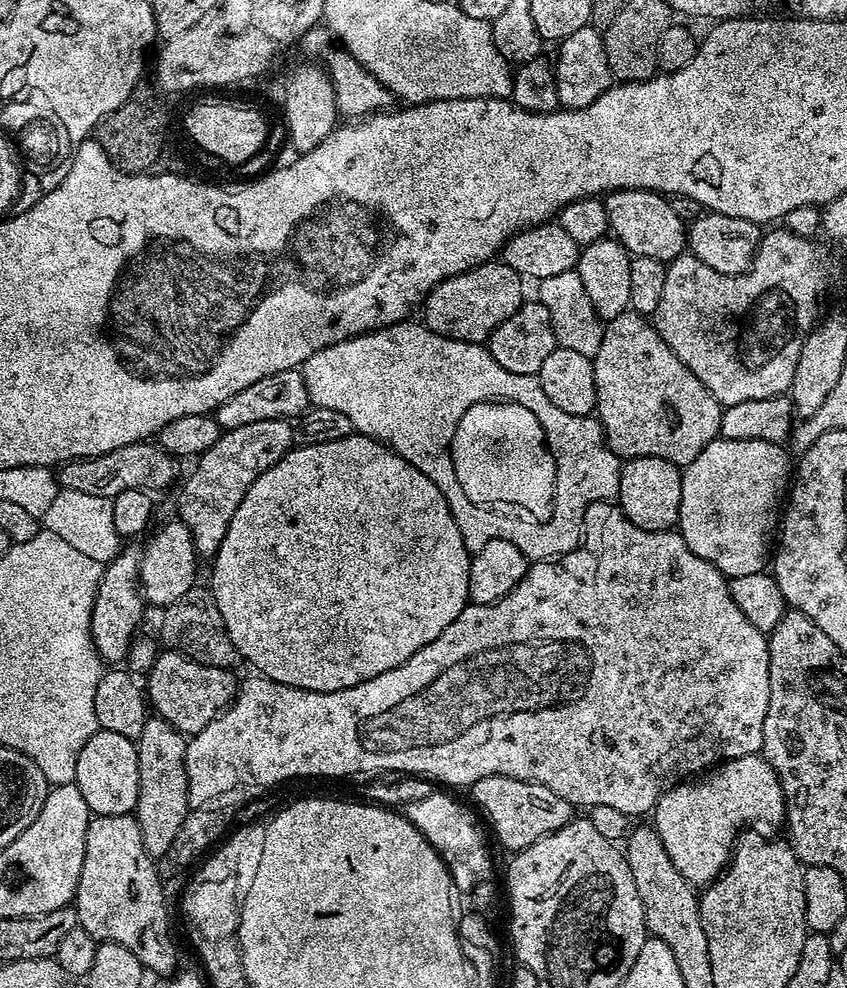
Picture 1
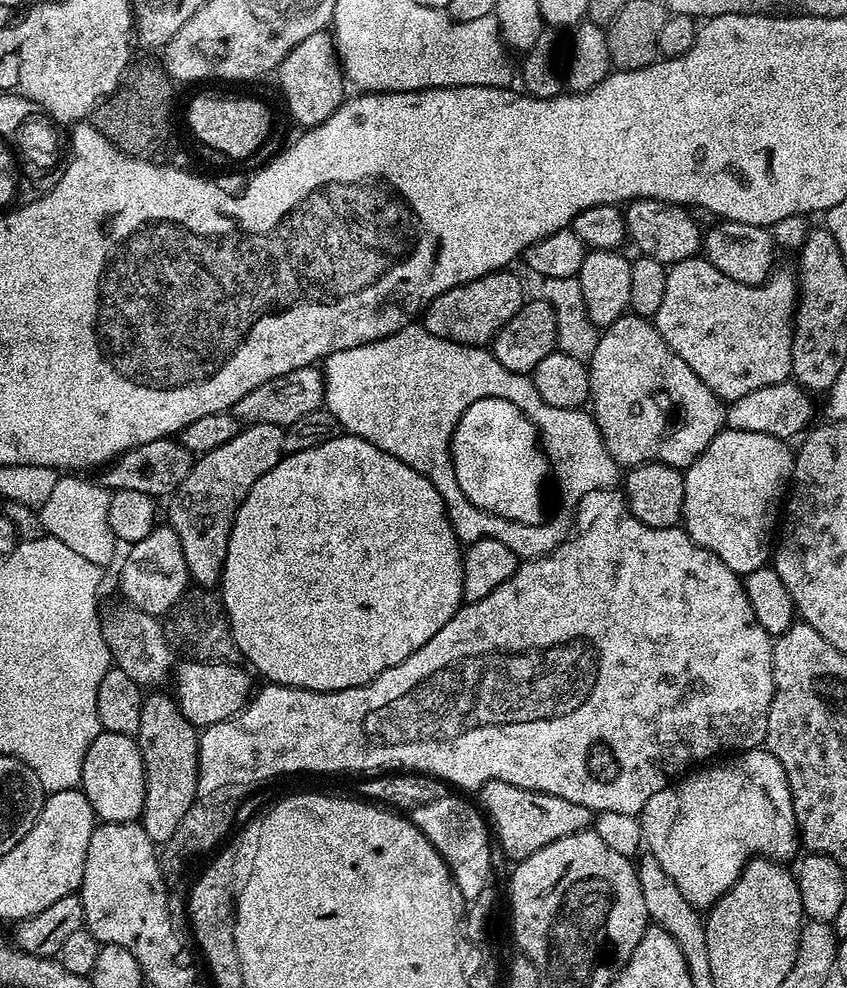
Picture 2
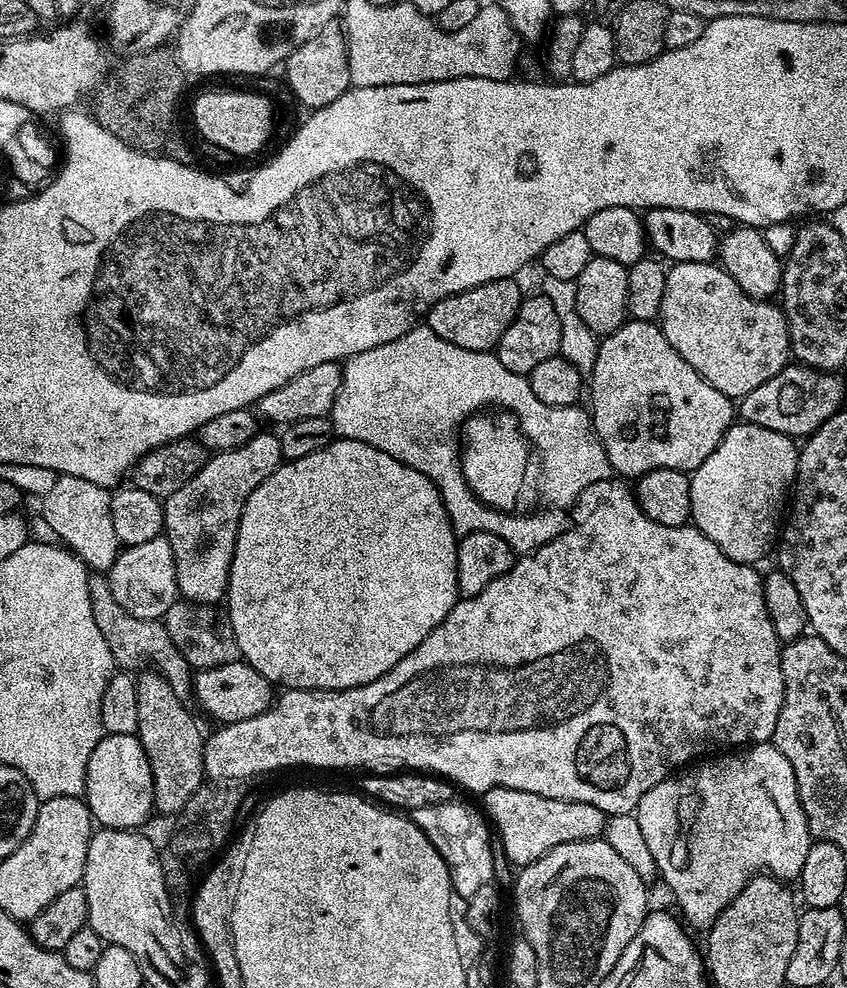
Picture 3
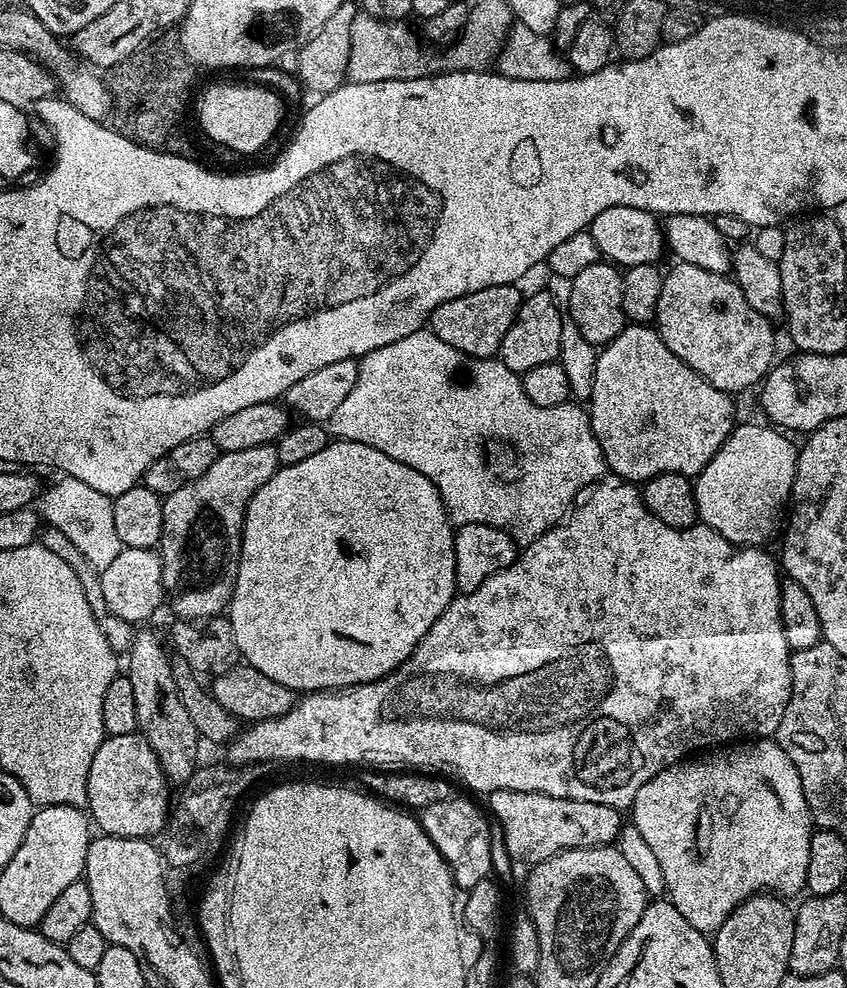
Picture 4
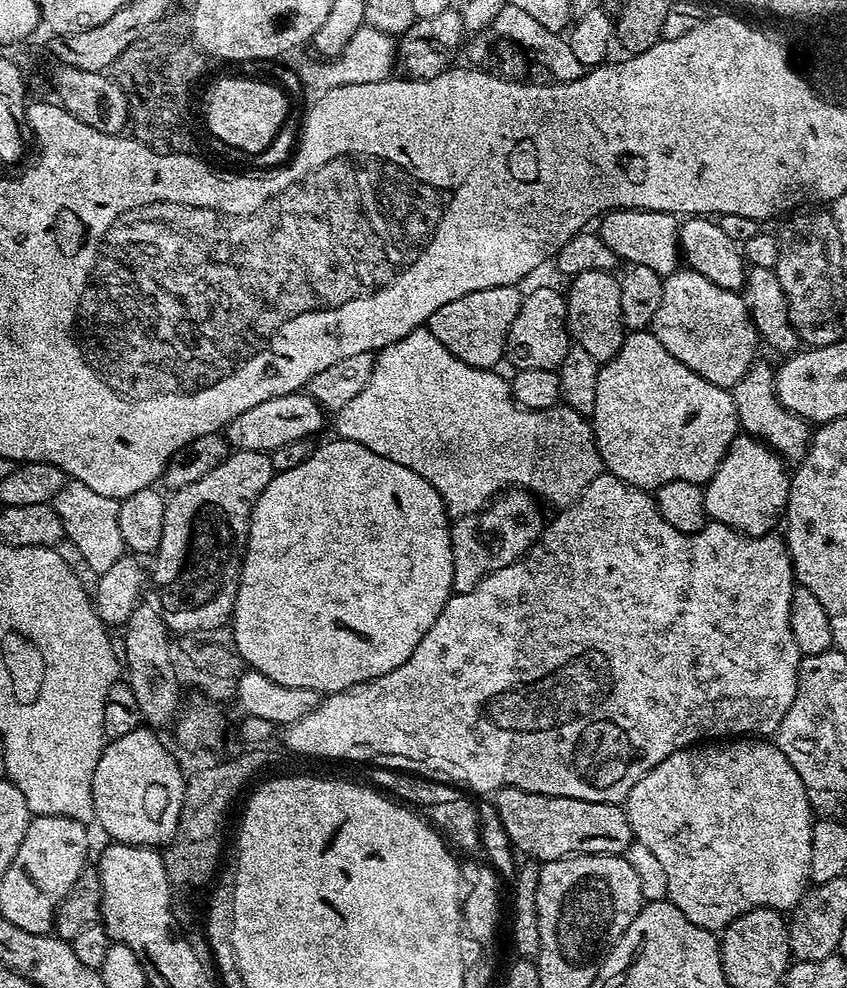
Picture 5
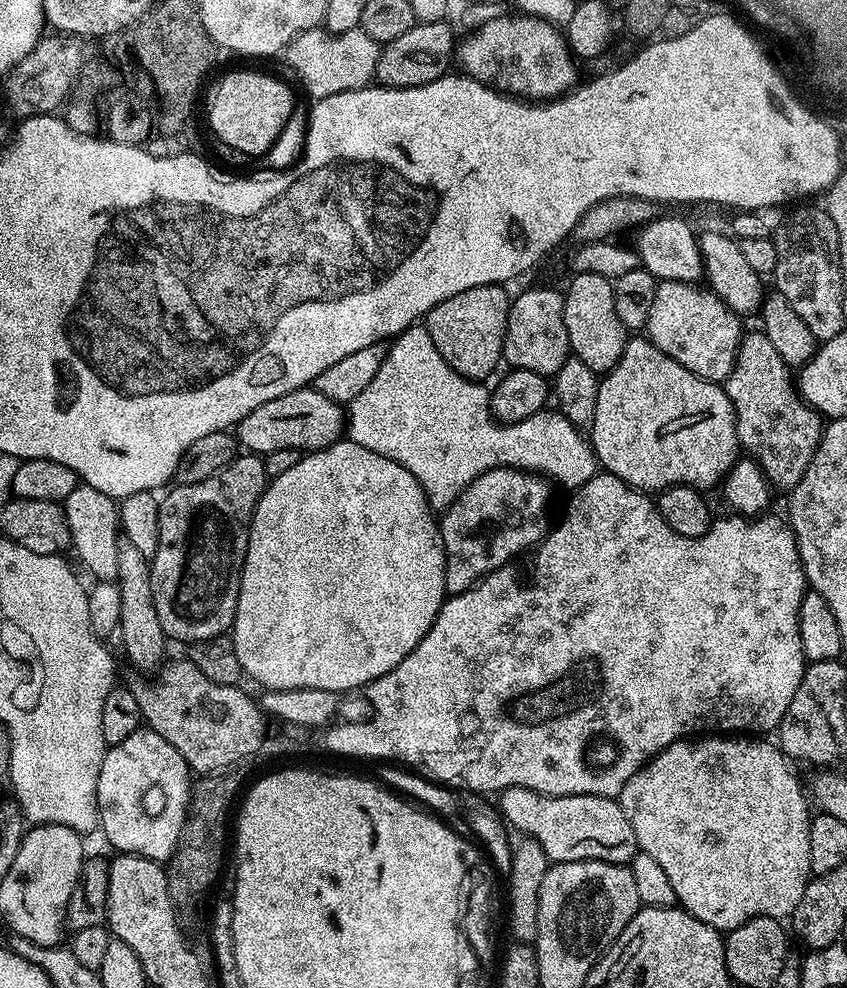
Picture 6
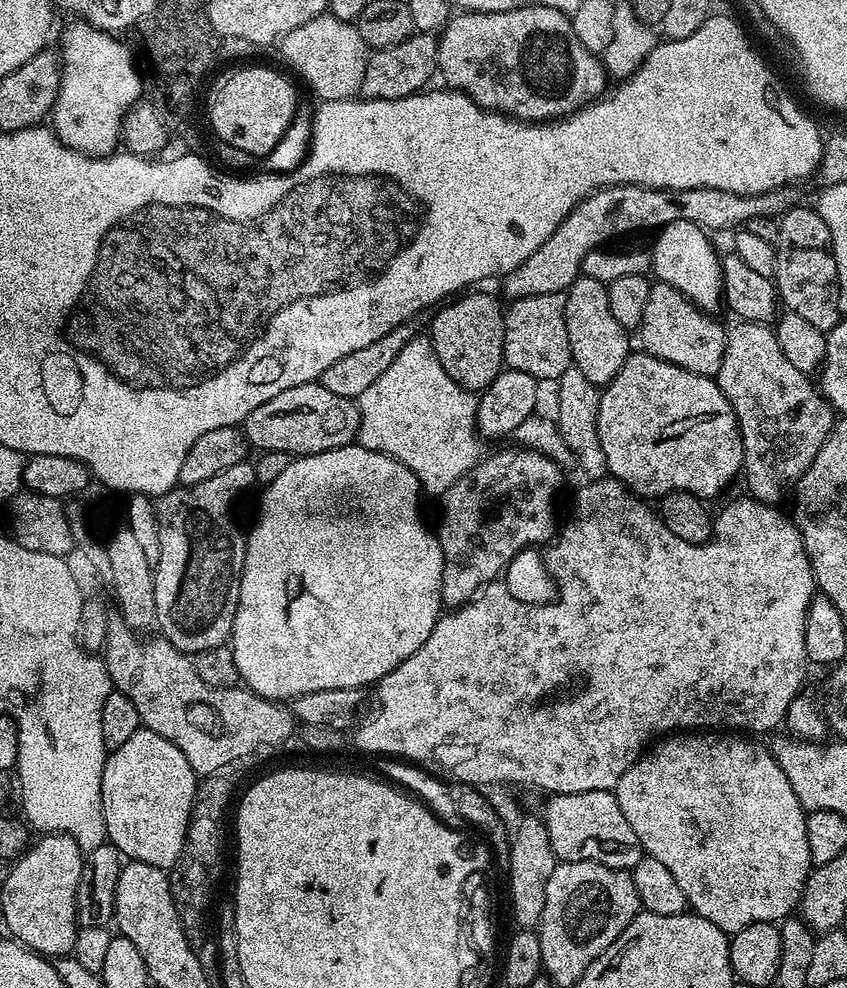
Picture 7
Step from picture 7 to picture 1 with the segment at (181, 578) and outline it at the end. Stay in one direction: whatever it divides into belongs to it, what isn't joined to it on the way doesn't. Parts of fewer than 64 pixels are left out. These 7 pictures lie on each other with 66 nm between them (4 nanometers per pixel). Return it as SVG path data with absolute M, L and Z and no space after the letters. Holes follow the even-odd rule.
M266 418L266 422L246 422L246 426L238 426L221 431L218 442L210 446L195 461L196 469L188 476L184 485L181 483L180 501L177 502L178 519L190 532L190 538L196 547L197 557L211 558L215 556L222 538L226 538L226 526L230 526L230 518L234 518L234 510L238 510L242 498L246 498L246 490L254 486L254 482L274 462L283 458L288 449L293 447L293 425L286 420Z

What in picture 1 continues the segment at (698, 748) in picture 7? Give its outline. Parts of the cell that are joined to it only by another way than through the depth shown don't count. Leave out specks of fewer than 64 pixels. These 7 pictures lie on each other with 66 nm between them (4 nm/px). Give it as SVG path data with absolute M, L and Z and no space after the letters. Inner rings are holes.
M757 754L725 760L703 778L677 784L662 794L651 813L650 824L656 829L658 838L662 838L662 846L666 846L670 862L674 862L674 870L678 870L688 884L707 886L727 868L737 839L745 829L759 825L756 824L759 820L768 824L776 824L780 820L781 823L785 816L778 774L774 774L763 755Z

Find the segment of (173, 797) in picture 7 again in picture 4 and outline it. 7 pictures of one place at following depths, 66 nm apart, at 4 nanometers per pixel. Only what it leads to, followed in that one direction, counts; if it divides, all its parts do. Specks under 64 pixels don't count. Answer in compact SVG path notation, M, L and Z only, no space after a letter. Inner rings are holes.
M139 731L131 732L130 734L118 734L117 736L108 736L98 746L98 750L94 754L94 758L90 762L90 774L88 775L88 802L86 805L87 811L90 813L90 820L93 825L100 827L99 831L106 836L129 836L130 838L152 838L155 837L155 832L163 833L166 825L170 820L170 804L168 808L168 788L170 789L170 781L165 776L162 766L150 742L146 742L146 738L140 735Z

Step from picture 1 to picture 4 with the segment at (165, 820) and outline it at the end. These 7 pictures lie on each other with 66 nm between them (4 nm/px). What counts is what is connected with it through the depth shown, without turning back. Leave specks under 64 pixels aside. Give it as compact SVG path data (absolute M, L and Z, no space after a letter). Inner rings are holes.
M137 631L127 648L128 668L126 674L134 689L134 702L138 709L138 731L150 742L165 776L173 785L187 784L198 767L196 761L196 742L198 735L194 723L186 714L186 708L179 698L174 682L172 656L156 632Z

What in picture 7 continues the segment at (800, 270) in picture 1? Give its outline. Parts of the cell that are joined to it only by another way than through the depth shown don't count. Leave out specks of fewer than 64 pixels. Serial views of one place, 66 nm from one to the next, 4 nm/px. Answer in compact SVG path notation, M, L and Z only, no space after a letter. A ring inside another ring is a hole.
M653 283L650 302L646 302L646 310L642 313L642 322L638 329L639 347L654 358L662 358L694 374L715 378L722 366L726 328L712 319L716 318L707 312L701 312L674 286Z

